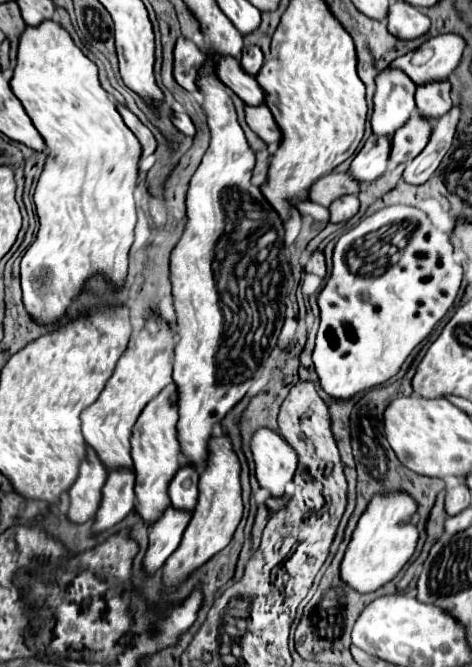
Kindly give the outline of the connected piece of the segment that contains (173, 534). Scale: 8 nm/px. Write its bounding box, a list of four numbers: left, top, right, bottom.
[142,507,190,575]

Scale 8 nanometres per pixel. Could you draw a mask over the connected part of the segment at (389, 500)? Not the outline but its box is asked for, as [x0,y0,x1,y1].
[342,493,418,593]

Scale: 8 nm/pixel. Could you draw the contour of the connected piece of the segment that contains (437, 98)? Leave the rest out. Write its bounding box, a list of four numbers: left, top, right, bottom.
[416,81,450,119]

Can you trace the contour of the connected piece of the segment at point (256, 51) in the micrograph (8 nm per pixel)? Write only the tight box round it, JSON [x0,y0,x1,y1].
[242,45,262,75]

